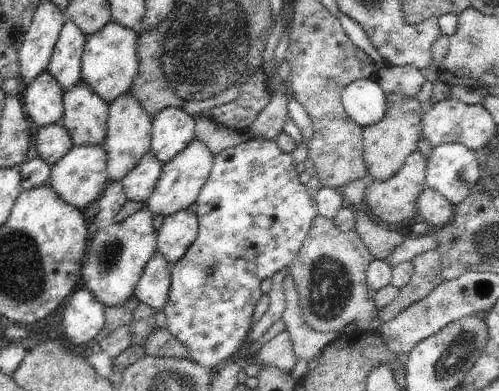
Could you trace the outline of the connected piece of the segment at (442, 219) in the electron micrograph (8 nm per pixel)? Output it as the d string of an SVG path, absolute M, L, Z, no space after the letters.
M426 186L416 202L416 220L426 222L432 229L438 229L448 225L453 217L454 206L440 192Z

